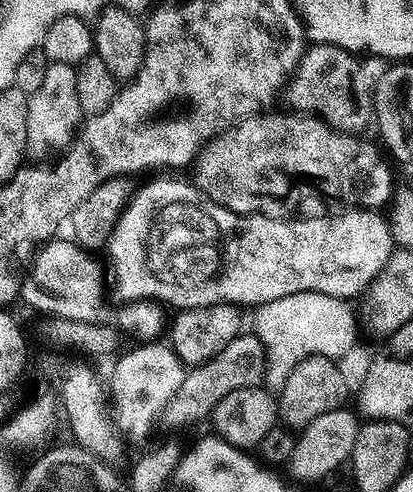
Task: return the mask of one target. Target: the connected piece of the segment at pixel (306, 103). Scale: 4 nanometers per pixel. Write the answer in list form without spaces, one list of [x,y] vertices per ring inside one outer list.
[[[314,44],[307,49],[306,53],[302,55],[302,63],[298,66],[295,71],[295,76],[292,78],[288,84],[288,94],[290,90],[290,102],[295,111],[305,112],[307,114],[313,114],[314,117],[322,119],[332,128],[336,128],[342,134],[353,134],[355,136],[361,135],[362,130],[371,129],[372,123],[375,121],[374,117],[374,88],[371,79],[366,79],[366,70],[361,66],[359,59],[355,55],[351,54],[350,51],[340,48],[339,46],[331,46],[329,44]]]

